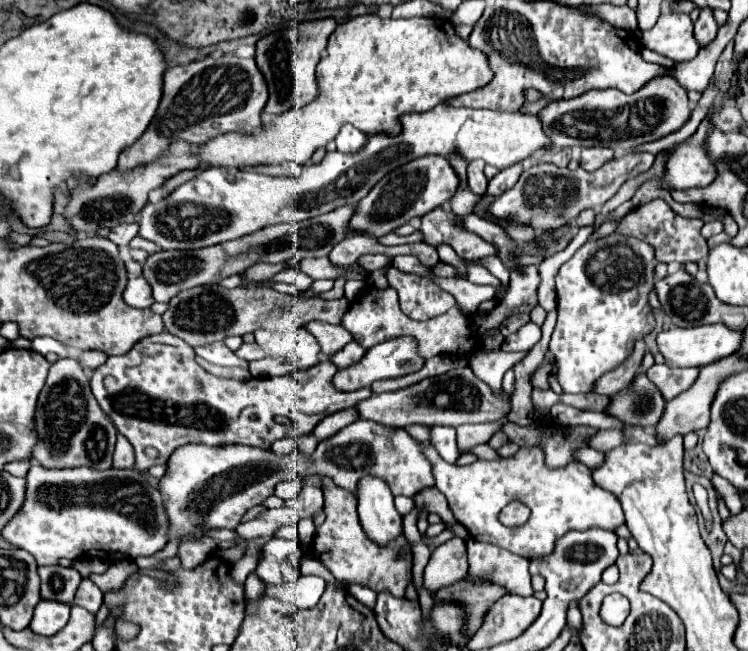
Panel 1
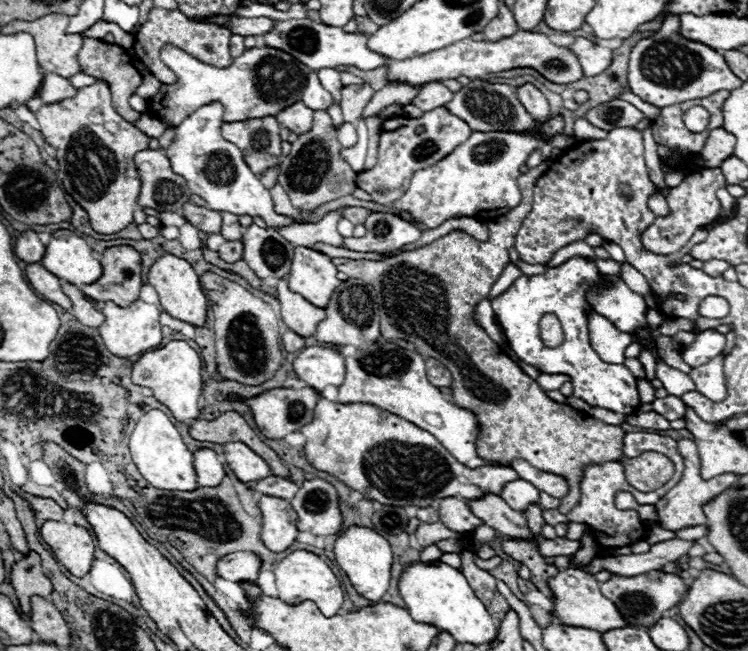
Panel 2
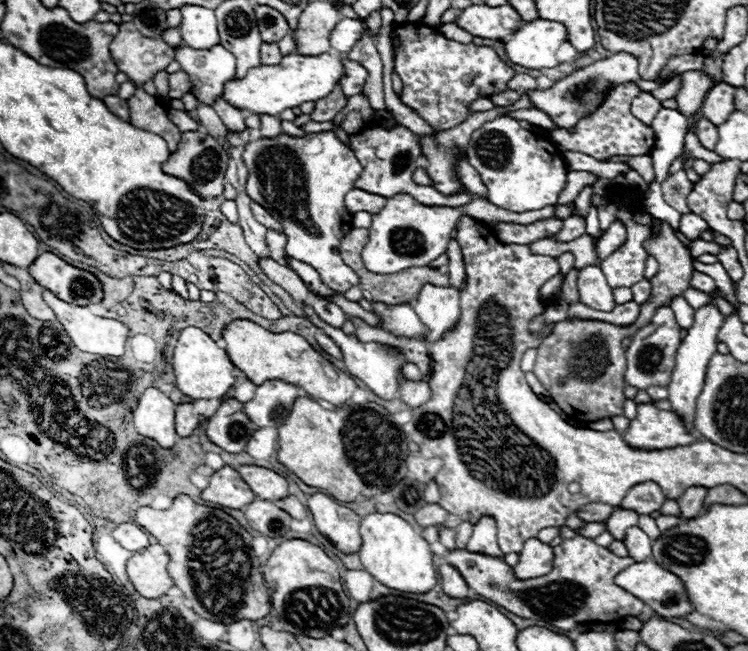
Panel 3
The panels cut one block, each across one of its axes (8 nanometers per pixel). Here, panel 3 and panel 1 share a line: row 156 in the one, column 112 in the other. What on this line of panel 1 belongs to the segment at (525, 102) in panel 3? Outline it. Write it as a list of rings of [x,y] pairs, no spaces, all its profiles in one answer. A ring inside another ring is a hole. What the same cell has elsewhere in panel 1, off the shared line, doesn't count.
[[[64,358],[50,366],[46,384],[38,396],[34,428],[38,442],[32,450],[32,458],[44,468],[86,466],[108,470],[108,466],[112,466],[116,428],[96,404],[88,378],[74,358]]]

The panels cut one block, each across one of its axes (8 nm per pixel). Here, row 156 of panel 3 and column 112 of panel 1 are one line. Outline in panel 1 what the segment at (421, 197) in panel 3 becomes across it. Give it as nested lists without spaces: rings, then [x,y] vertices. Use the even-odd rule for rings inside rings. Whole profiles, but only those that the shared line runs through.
[[[162,332],[156,336],[148,336],[140,340],[128,354],[124,356],[110,356],[96,372],[92,374],[90,386],[92,394],[98,400],[100,408],[114,420],[114,426],[122,436],[128,438],[128,442],[136,450],[136,468],[148,470],[156,464],[166,464],[170,454],[184,444],[190,442],[202,442],[202,444],[248,444],[258,448],[270,448],[274,440],[292,436],[306,436],[314,430],[314,426],[332,412],[354,408],[358,402],[366,400],[372,390],[360,388],[356,392],[342,392],[336,390],[332,384],[334,374],[338,372],[336,364],[330,360],[322,360],[312,368],[296,370],[286,376],[274,376],[274,378],[250,378],[250,380],[226,380],[218,378],[210,372],[206,372],[196,362],[196,352],[188,344],[184,344],[180,338]],[[148,448],[156,450],[156,456],[148,456]]]

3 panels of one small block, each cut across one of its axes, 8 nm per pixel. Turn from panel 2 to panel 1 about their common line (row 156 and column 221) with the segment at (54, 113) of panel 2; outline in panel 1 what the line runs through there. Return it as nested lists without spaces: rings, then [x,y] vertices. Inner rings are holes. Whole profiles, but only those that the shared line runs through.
[[[226,54],[220,58],[206,56],[186,66],[172,66],[164,72],[162,100],[154,116],[154,122],[132,146],[124,148],[118,160],[118,170],[132,170],[138,164],[142,166],[164,156],[168,144],[172,144],[174,140],[204,144],[218,134],[254,132],[262,122],[260,114],[266,102],[266,80],[254,60],[244,60],[234,54]]]

